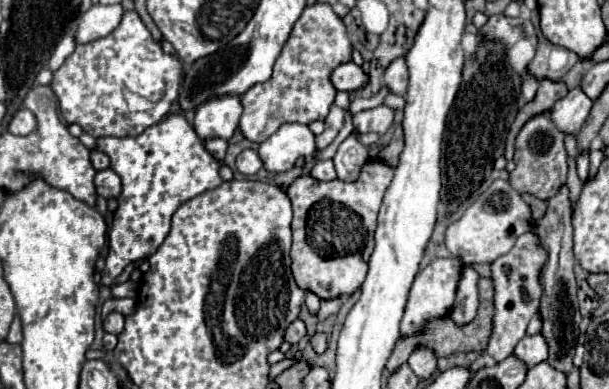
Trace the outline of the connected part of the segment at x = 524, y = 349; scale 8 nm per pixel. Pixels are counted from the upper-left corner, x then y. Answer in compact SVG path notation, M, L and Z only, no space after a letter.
M541 334L525 336L515 346L515 356L521 358L529 368L539 364L539 362L545 362L547 360L547 342L543 340Z

